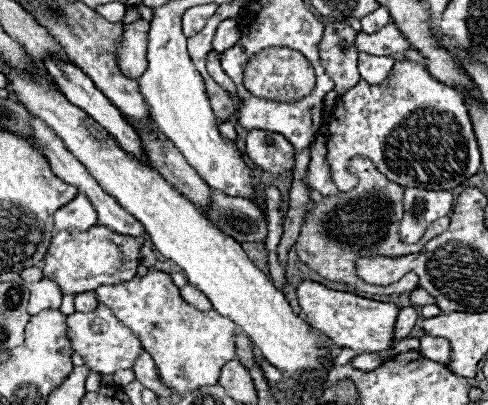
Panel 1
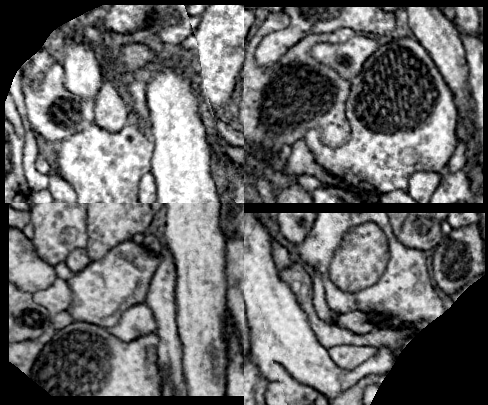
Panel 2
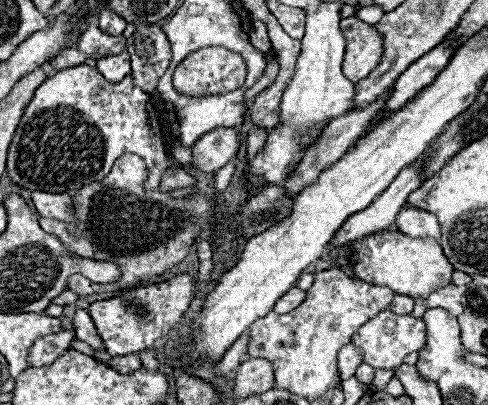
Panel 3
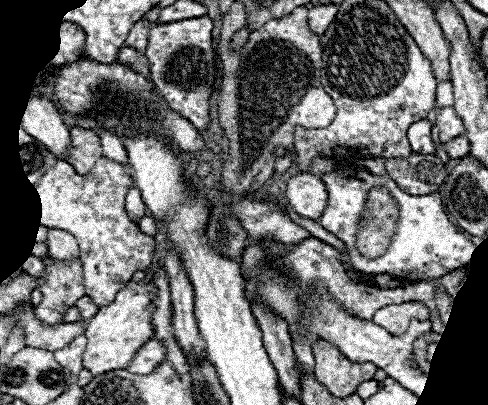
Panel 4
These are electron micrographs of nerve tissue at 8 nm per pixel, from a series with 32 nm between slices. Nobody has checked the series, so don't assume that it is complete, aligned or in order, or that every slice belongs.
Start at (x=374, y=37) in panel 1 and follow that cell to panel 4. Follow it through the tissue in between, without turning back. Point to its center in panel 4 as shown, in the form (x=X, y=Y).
(x=448, y=124)

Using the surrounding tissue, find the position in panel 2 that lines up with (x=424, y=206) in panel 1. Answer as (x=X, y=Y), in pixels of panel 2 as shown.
(x=348, y=58)

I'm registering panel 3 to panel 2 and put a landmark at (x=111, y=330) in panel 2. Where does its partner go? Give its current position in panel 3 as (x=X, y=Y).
(x=435, y=232)

